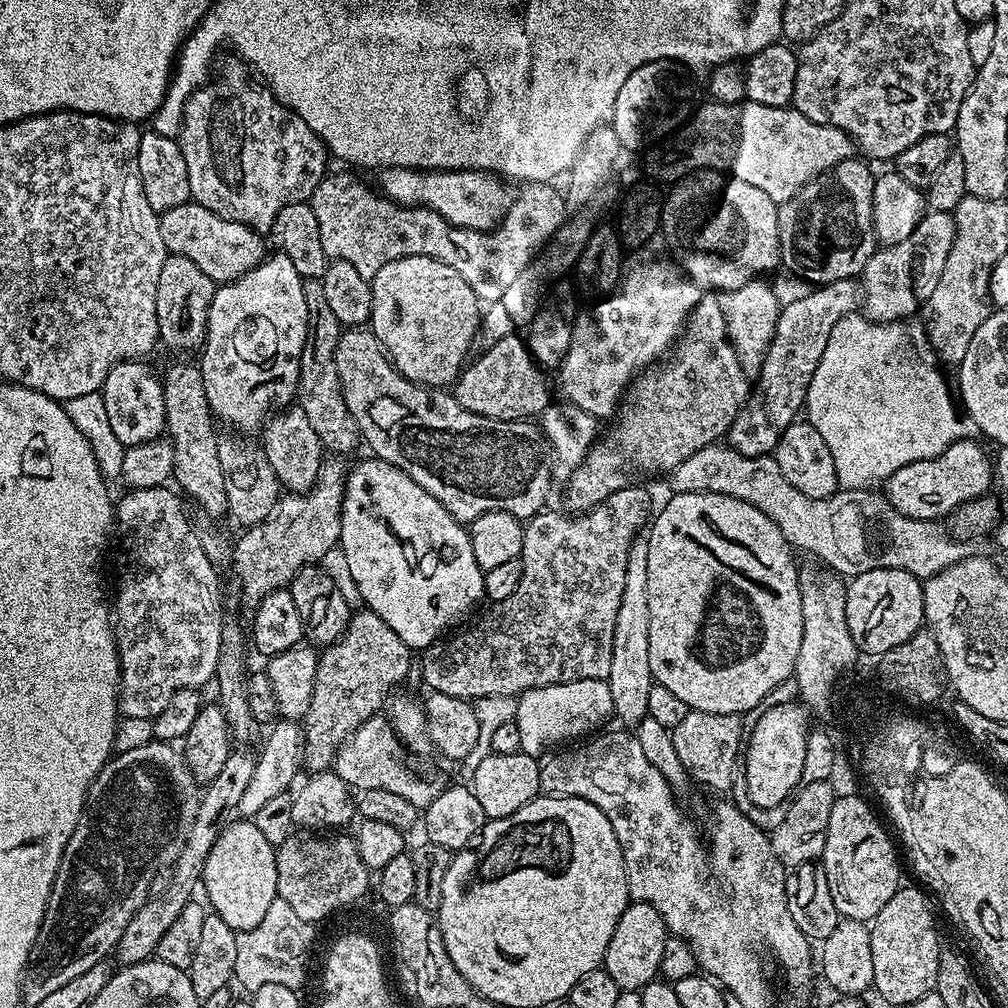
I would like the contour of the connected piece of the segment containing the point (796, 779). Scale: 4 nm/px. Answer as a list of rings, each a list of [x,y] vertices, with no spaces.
[[[793,702],[791,704],[783,704],[782,706],[774,706],[773,708],[765,708],[759,713],[761,715],[756,720],[756,725],[750,728],[750,731],[746,736],[746,747],[742,752],[742,780],[744,776],[744,792],[748,795],[746,798],[748,804],[753,804],[759,808],[769,808],[770,806],[778,806],[785,803],[797,791],[798,785],[801,783],[804,775],[804,749],[806,747],[806,741],[810,733],[810,727],[808,727],[808,716],[799,708],[799,703]]]

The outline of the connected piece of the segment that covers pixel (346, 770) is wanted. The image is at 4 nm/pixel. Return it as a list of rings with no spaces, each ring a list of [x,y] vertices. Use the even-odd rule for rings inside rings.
[[[377,714],[367,719],[340,748],[332,768],[339,778],[355,791],[388,790],[392,794],[401,795],[416,809],[423,810],[437,797],[442,784],[441,781],[420,778],[404,760],[407,756],[407,749],[397,738],[396,731],[388,723],[387,717]]]

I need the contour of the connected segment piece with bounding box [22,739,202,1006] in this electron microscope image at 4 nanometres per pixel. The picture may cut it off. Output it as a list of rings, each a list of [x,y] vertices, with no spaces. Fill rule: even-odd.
[[[152,739],[148,744],[139,746],[138,749],[113,755],[112,759],[104,765],[104,769],[96,775],[96,781],[88,789],[88,802],[84,806],[84,813],[80,815],[80,821],[74,830],[74,834],[70,834],[70,842],[66,842],[66,850],[62,854],[62,862],[58,866],[58,874],[54,878],[54,886],[48,899],[48,909],[44,915],[44,920],[40,924],[36,947],[33,948],[31,954],[31,959],[35,962],[29,963],[26,975],[22,980],[22,1000],[25,1005],[34,1006],[38,1002],[42,1002],[49,994],[54,994],[54,990],[66,986],[66,982],[74,982],[74,978],[78,978],[78,974],[86,974],[86,970],[90,970],[95,964],[101,963],[105,959],[104,955],[107,952],[109,955],[115,949],[117,942],[122,938],[122,934],[130,922],[130,918],[134,918],[134,914],[150,898],[148,895],[150,882],[158,870],[156,856],[164,856],[165,865],[171,866],[176,863],[178,854],[182,854],[182,848],[186,846],[186,836],[190,834],[190,828],[194,826],[194,820],[200,809],[201,795],[201,789],[196,781],[192,779],[192,772],[188,768],[188,763],[184,760],[183,751],[179,747],[162,740]]]

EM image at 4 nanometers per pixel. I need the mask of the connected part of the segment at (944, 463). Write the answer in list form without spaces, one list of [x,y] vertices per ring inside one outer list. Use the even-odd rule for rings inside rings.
[[[975,439],[959,440],[954,442],[946,450],[942,450],[940,456],[926,458],[922,462],[912,462],[910,466],[902,466],[902,470],[894,470],[890,478],[882,485],[883,495],[888,500],[898,514],[906,514],[906,518],[911,520],[927,520],[936,522],[939,516],[951,517],[957,508],[963,504],[969,504],[972,500],[977,500],[979,496],[989,495],[991,484],[994,484],[994,460],[991,455],[984,453],[983,443],[975,444]]]

